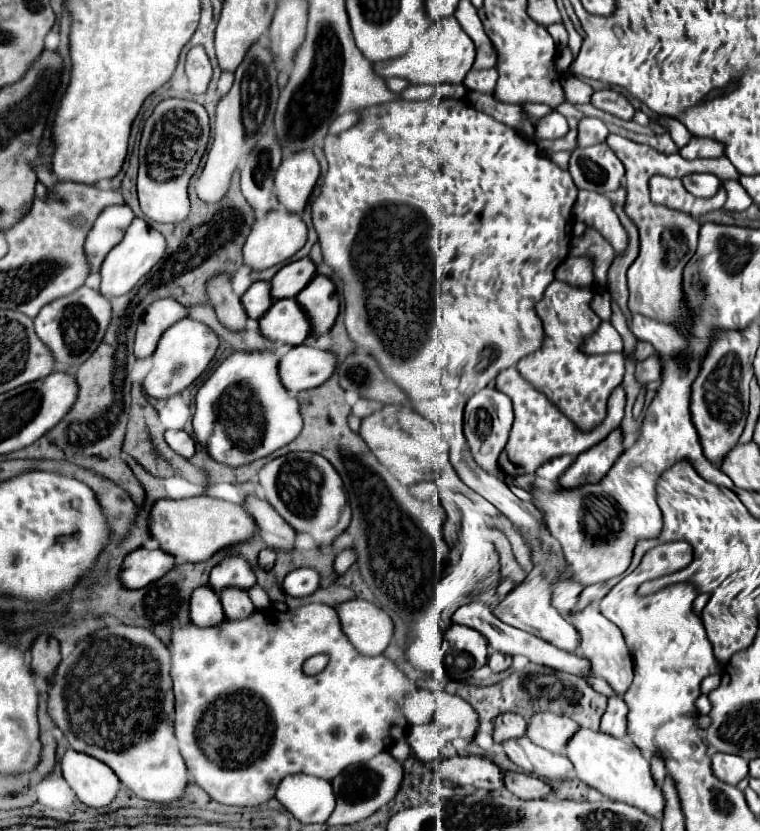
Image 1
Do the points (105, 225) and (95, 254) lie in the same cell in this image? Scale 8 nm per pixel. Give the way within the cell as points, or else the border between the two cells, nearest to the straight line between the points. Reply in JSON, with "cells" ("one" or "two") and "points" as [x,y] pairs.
{"cells":"one","points":[[100,240]]}

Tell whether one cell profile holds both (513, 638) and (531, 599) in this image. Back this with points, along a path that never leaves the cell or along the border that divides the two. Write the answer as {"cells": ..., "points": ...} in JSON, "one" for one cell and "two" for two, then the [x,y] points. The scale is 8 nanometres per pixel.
{"cells":"two","points":[[492,611],[495,617],[498,617],[503,623],[511,625],[511,627],[532,633],[543,639],[543,641],[563,649],[563,651],[576,652]]}

